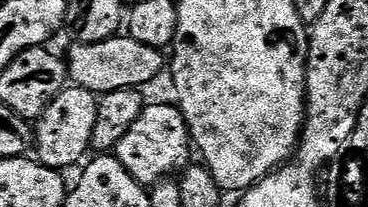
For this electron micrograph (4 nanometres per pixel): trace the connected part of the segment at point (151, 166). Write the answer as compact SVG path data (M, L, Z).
M155 103L152 107L151 104L144 106L141 117L137 117L137 121L133 121L129 128L129 133L121 137L113 155L136 181L150 189L174 176L171 175L174 171L182 172L192 162L191 153L193 154L193 142L183 112L175 105L170 107L167 103Z

